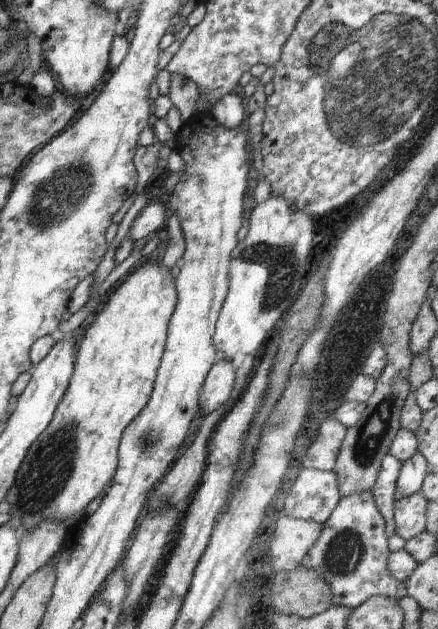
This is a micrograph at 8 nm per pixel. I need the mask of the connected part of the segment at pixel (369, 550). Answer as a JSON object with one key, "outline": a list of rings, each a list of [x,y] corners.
{"outline":[[[370,491],[343,497],[322,525],[318,541],[303,557],[306,569],[316,571],[330,585],[332,606],[354,609],[369,597],[384,595],[392,599],[408,596],[404,582],[398,581],[388,569],[389,545],[384,517],[374,503]]]}

